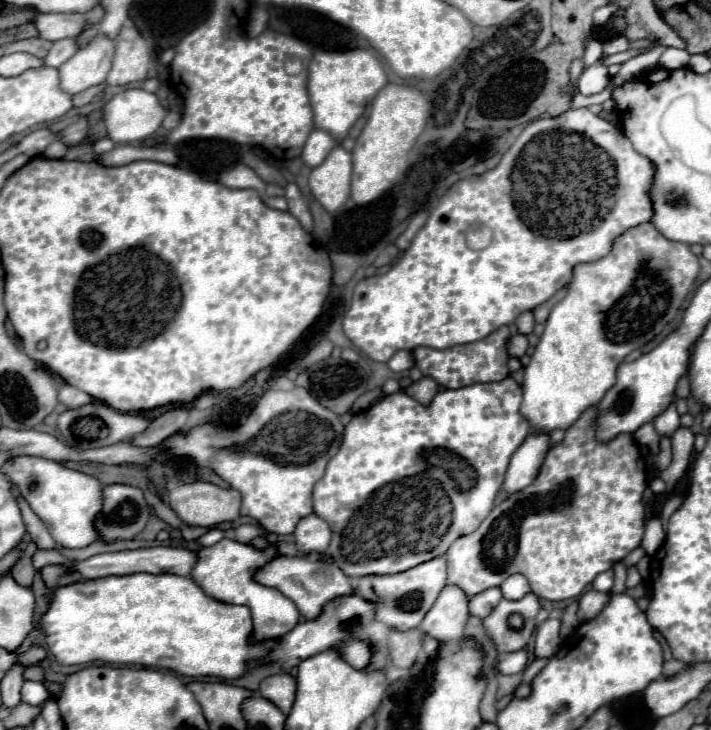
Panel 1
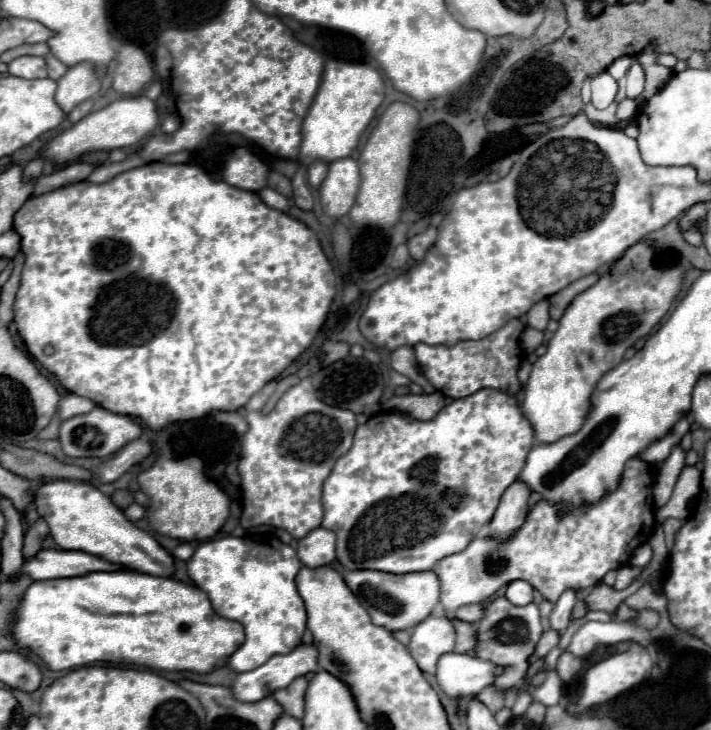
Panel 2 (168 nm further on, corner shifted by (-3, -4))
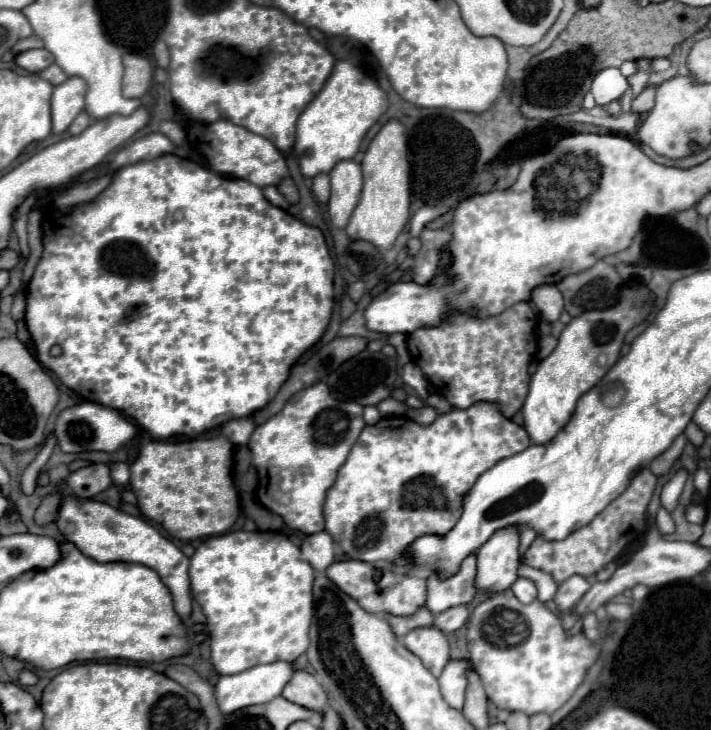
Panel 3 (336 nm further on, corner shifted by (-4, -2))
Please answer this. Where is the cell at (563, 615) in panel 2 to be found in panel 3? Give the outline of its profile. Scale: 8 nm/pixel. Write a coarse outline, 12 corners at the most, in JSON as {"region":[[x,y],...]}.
{"region":[[572,575],[554,597],[558,611],[572,609],[590,583]]}

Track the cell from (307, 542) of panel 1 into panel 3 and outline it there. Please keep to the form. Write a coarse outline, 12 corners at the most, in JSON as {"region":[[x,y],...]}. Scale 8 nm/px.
{"region":[[326,531],[302,541],[302,559],[322,573],[334,561],[334,539]]}

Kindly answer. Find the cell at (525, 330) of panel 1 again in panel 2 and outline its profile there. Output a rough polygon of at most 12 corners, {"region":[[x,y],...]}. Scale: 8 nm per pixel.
{"region":[[549,299],[535,303],[525,323],[543,331],[549,323]]}

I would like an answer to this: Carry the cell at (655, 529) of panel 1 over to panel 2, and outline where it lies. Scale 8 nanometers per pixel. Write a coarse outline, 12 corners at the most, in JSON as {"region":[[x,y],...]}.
{"region":[[649,543],[633,553],[631,565],[645,569],[651,561],[653,549]]}

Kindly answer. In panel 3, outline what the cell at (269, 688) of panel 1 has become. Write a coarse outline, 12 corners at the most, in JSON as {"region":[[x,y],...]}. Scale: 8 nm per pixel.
{"region":[[296,671],[282,697],[324,711],[328,693],[308,671]]}

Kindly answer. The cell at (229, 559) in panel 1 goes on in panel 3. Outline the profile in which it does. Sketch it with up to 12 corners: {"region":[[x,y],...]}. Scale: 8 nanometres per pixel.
{"region":[[282,533],[204,539],[190,589],[236,675],[308,649],[316,571]]}

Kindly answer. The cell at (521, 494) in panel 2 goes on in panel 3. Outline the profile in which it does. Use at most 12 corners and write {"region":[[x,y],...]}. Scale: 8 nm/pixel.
{"region":[[520,527],[478,549],[476,587],[504,591],[518,579]]}

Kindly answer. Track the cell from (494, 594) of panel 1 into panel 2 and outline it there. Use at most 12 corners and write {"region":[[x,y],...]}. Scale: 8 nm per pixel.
{"region":[[481,605],[459,607],[455,617],[477,623],[483,617]]}

